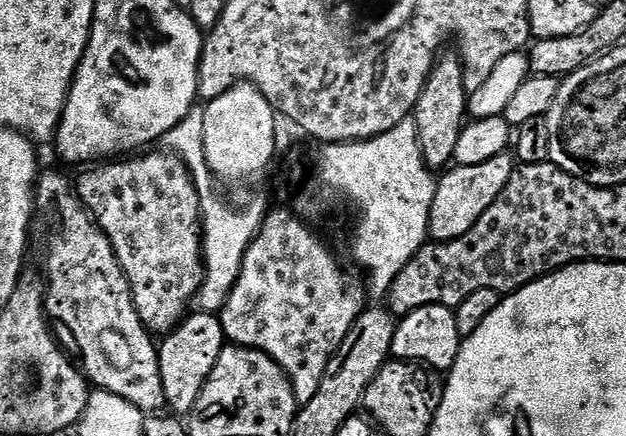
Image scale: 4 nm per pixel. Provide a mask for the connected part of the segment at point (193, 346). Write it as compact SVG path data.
M216 313L189 314L179 327L163 336L158 347L162 389L166 393L168 407L177 416L187 416L194 409L224 346L224 330L220 324L219 314Z

